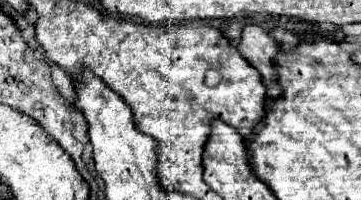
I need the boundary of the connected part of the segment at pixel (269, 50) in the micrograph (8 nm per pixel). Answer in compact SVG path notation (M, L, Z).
M248 23L242 29L242 39L240 39L238 51L248 63L252 63L262 73L262 79L264 79L266 89L268 89L268 97L278 97L280 87L276 85L276 73L272 69L272 59L278 53L278 47L262 31L262 27Z

